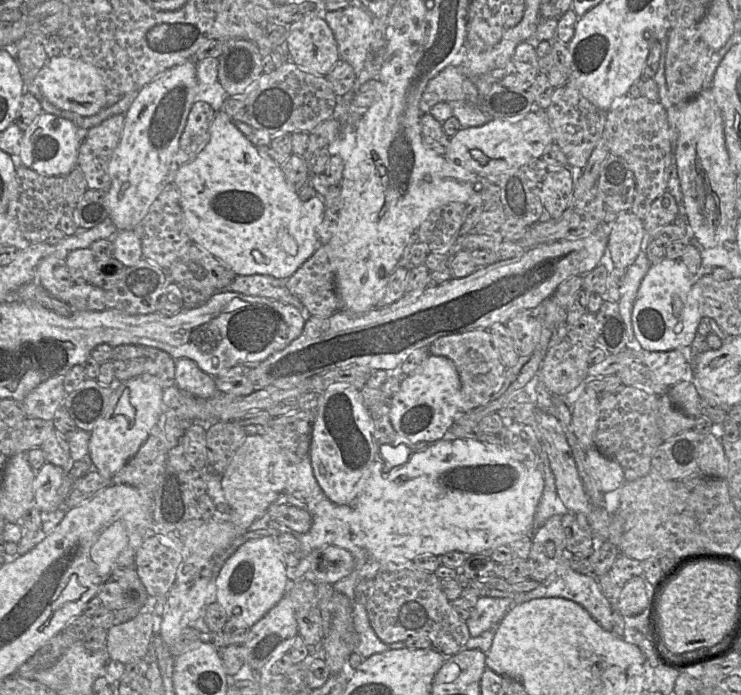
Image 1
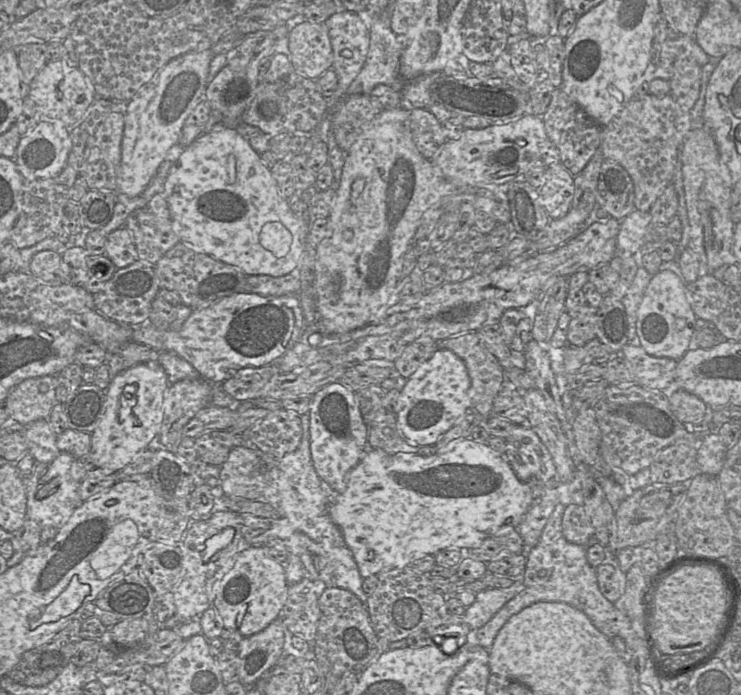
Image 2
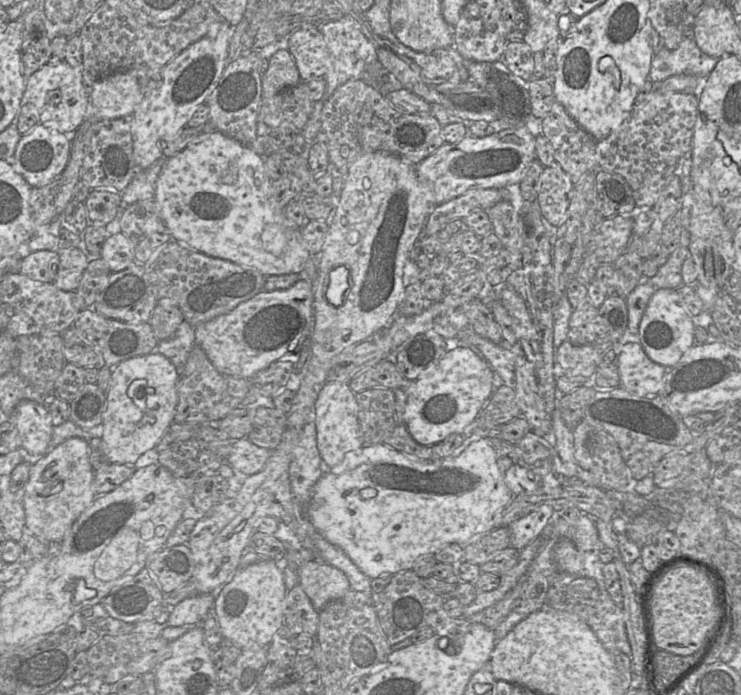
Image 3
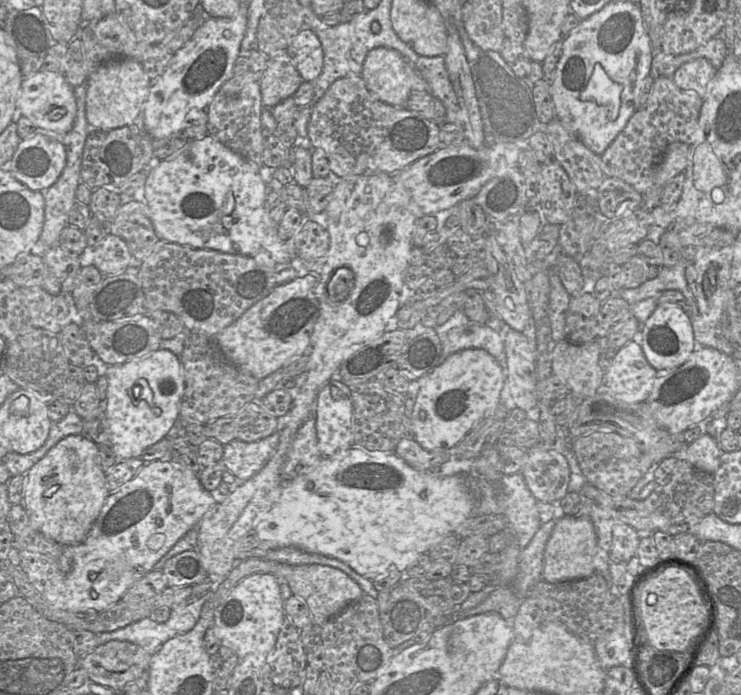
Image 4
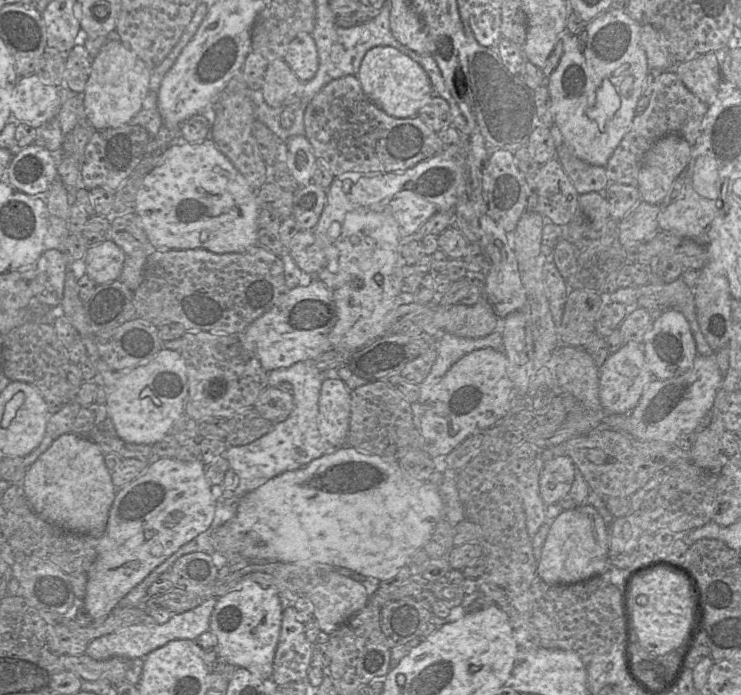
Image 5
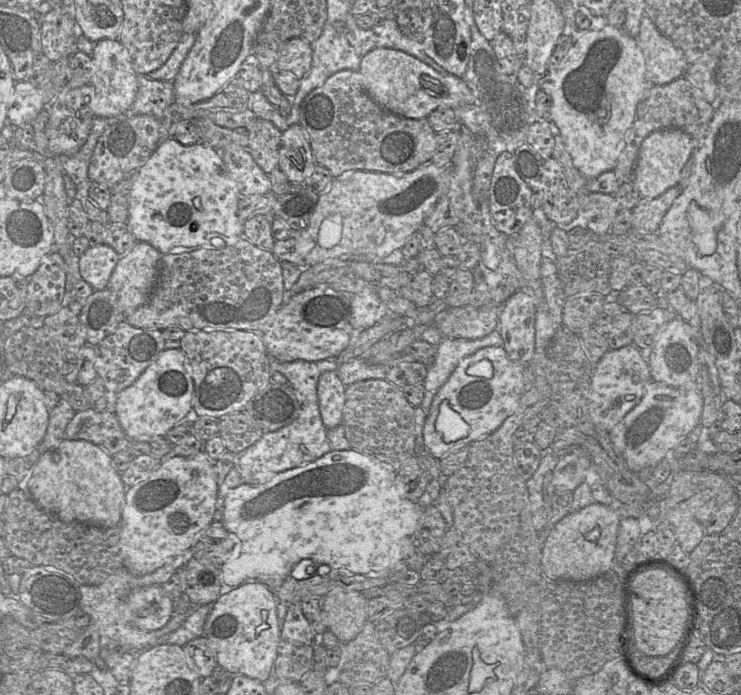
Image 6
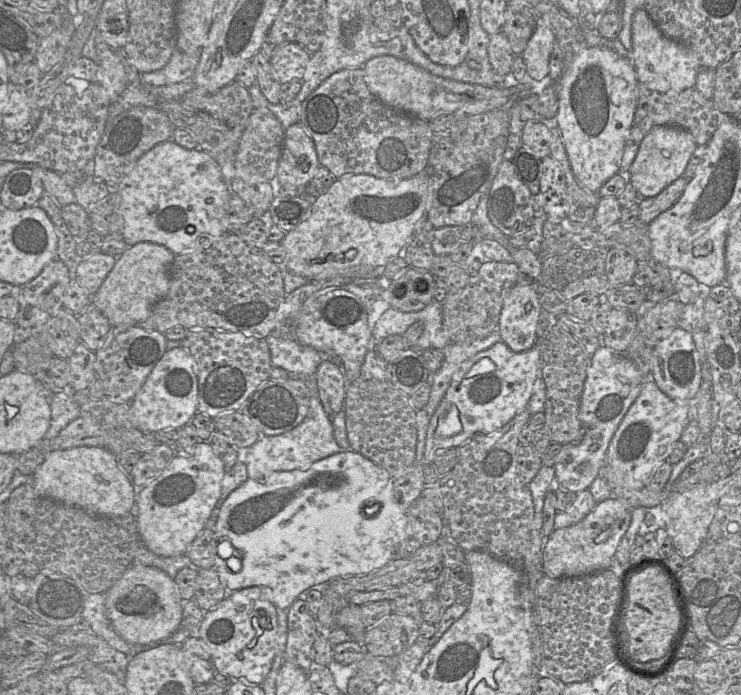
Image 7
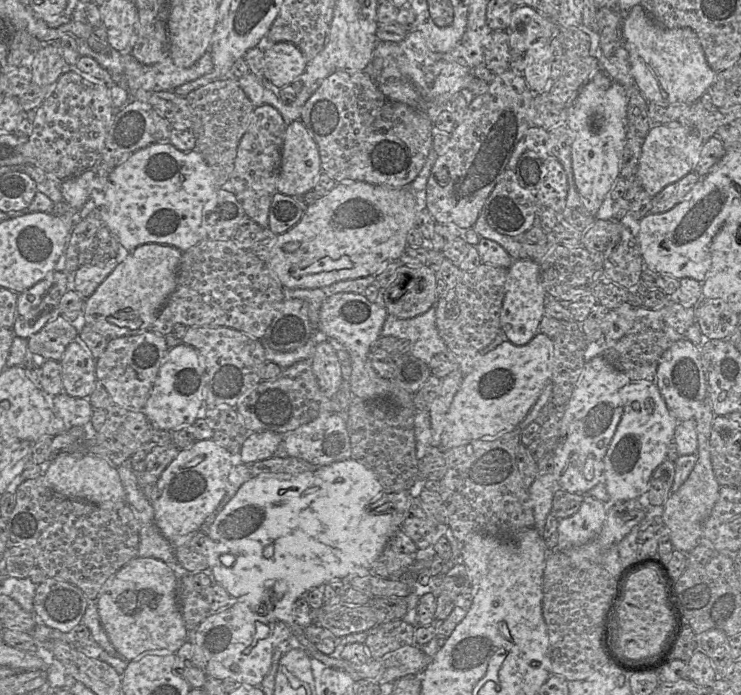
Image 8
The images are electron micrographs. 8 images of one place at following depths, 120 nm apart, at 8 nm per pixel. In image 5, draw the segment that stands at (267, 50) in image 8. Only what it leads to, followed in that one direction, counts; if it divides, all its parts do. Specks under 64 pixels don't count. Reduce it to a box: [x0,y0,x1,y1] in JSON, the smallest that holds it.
[283,35,319,83]

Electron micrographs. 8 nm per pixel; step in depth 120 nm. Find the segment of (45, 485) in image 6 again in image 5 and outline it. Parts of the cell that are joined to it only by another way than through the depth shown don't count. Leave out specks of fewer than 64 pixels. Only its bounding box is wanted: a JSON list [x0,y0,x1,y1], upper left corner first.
[21,433,117,537]

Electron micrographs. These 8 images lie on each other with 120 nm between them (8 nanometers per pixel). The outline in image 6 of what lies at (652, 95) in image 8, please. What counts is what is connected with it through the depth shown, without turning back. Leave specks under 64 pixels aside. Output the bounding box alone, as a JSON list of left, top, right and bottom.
[637,15,689,85]

